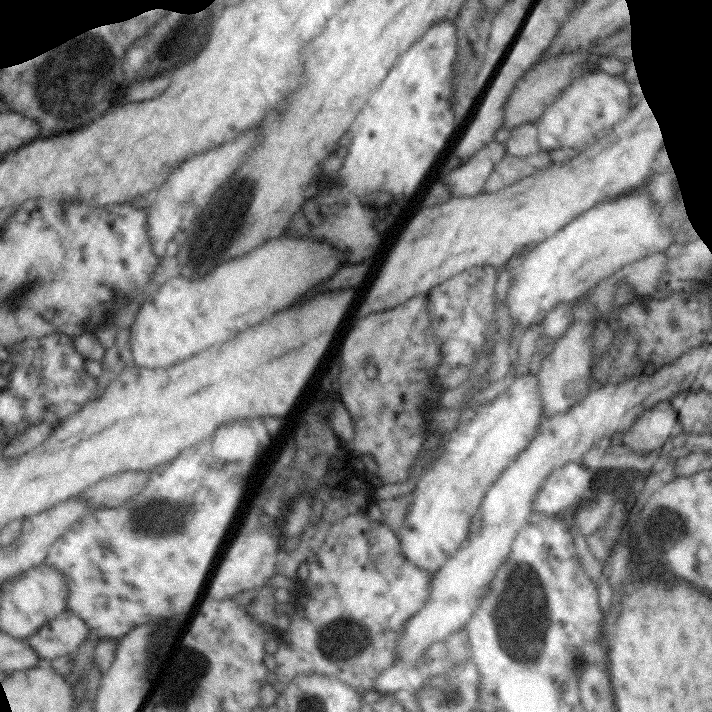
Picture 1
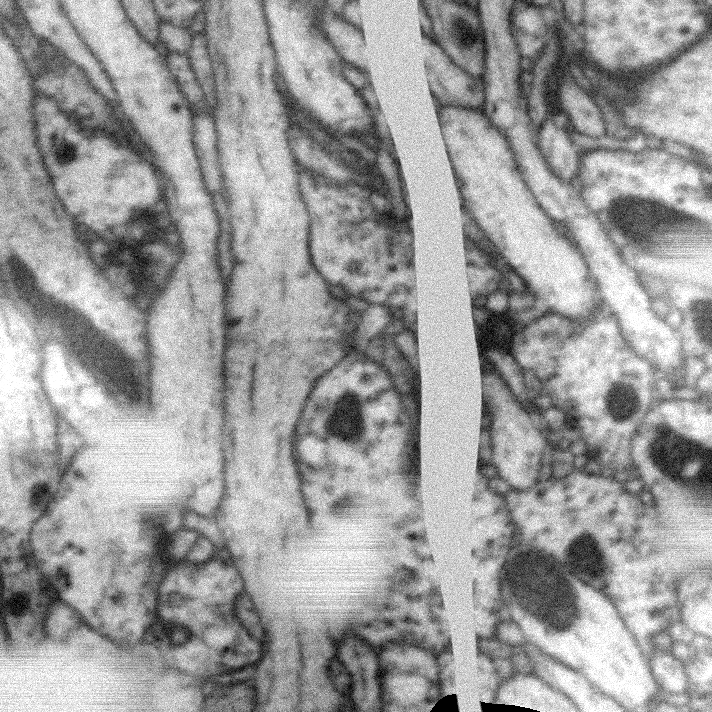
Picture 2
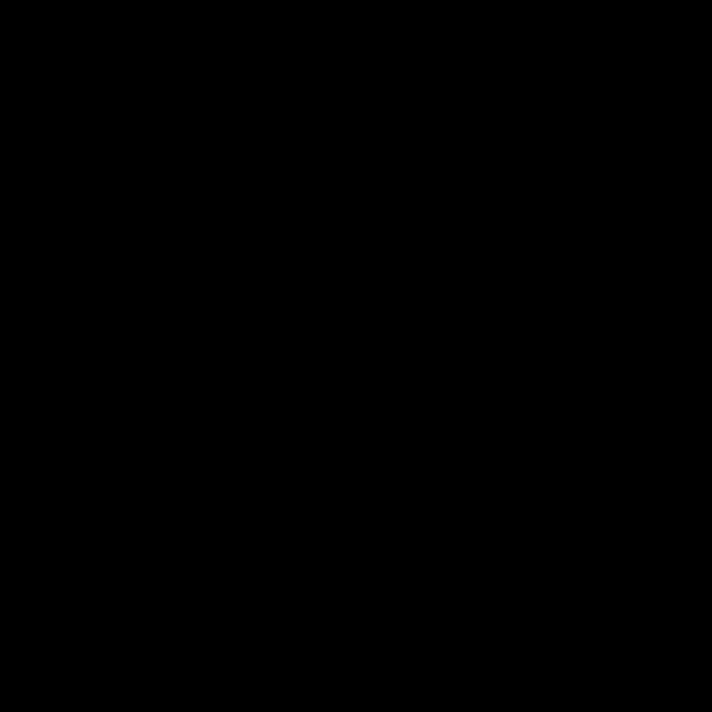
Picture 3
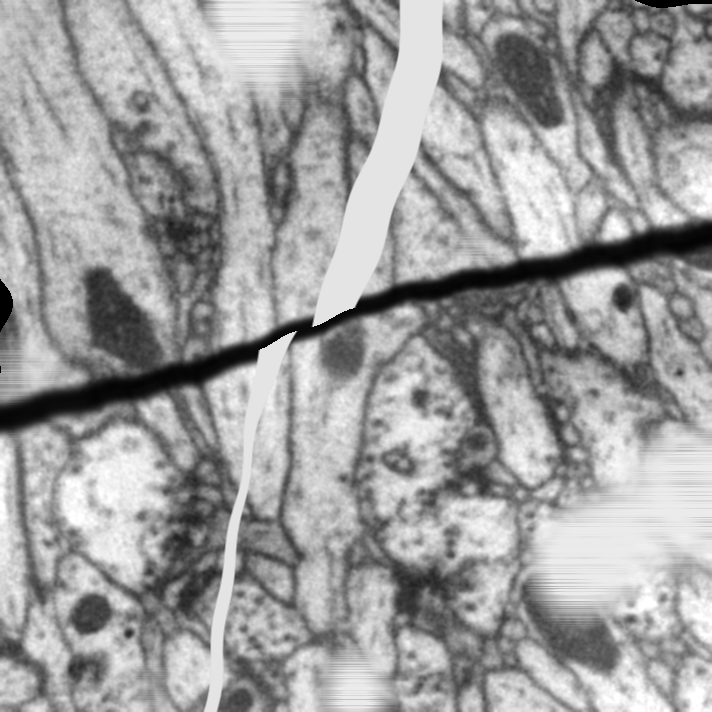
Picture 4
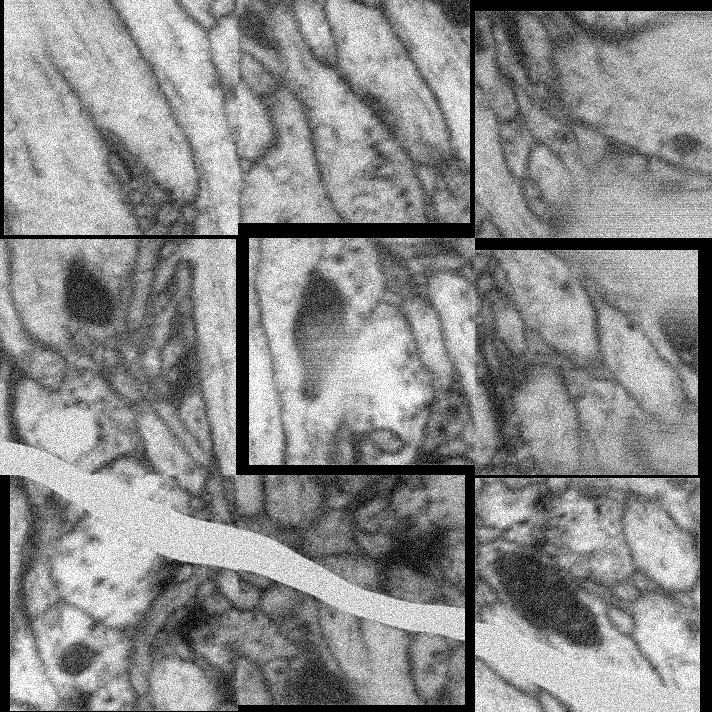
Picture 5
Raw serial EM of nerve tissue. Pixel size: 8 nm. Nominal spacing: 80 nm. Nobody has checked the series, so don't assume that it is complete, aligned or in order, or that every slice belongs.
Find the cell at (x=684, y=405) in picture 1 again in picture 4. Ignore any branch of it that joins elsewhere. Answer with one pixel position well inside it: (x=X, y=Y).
(x=616, y=28)

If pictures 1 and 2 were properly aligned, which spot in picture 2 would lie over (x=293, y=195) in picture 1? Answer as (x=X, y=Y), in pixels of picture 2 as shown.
(x=113, y=300)

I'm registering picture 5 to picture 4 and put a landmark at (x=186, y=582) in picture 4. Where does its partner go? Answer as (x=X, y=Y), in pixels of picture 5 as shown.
(x=178, y=619)

